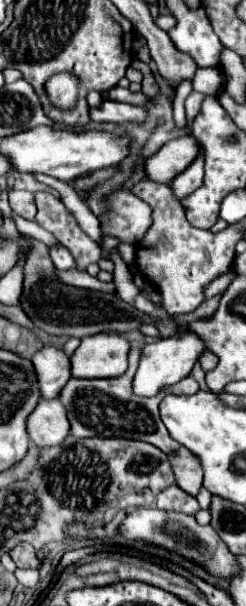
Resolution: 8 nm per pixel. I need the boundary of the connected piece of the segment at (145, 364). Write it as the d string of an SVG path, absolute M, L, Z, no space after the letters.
M180 332L174 338L158 338L152 344L146 344L140 356L140 364L134 376L134 384L132 384L132 392L136 396L156 396L158 392L162 392L164 388L180 382L182 378L186 378L194 366L194 362L200 358L200 354L204 352L204 342L198 338L198 334L194 332Z

